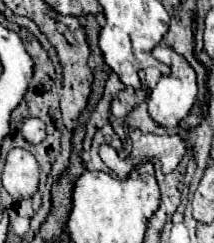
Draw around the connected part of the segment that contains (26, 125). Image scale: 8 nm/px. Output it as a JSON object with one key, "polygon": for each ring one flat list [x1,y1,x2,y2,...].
{"polygon":[[27,118,27,120,23,122,21,132,23,132,23,136,25,136,25,140,27,140,29,144,41,144,41,142,45,140,45,136,47,136,45,124,43,124,39,118]]}

